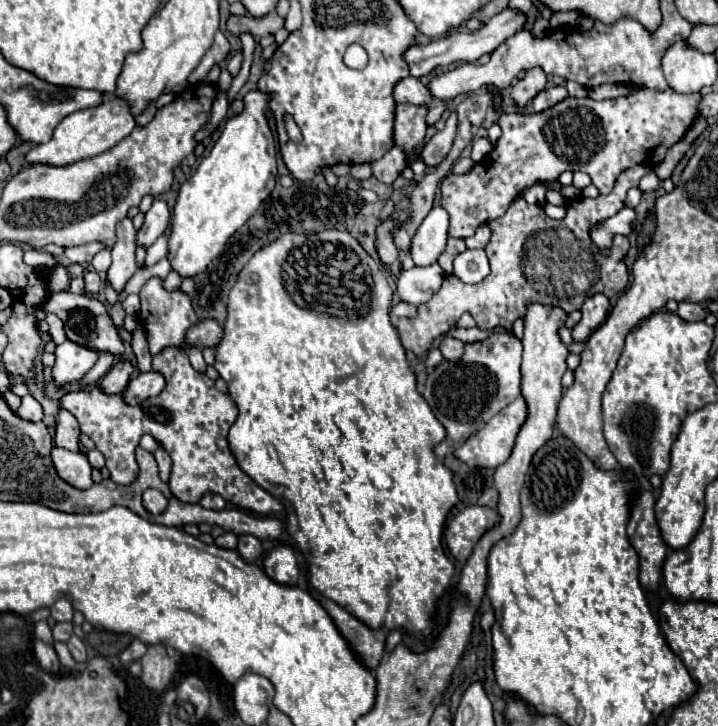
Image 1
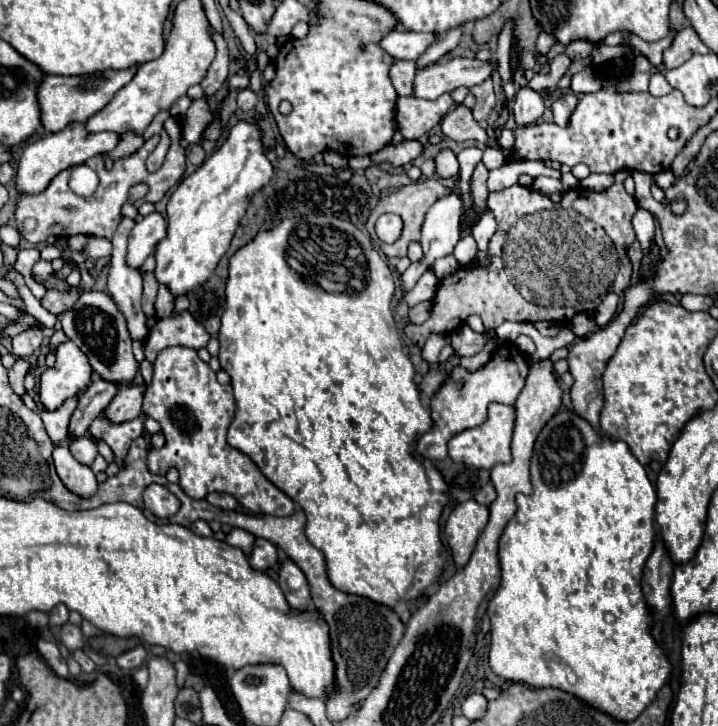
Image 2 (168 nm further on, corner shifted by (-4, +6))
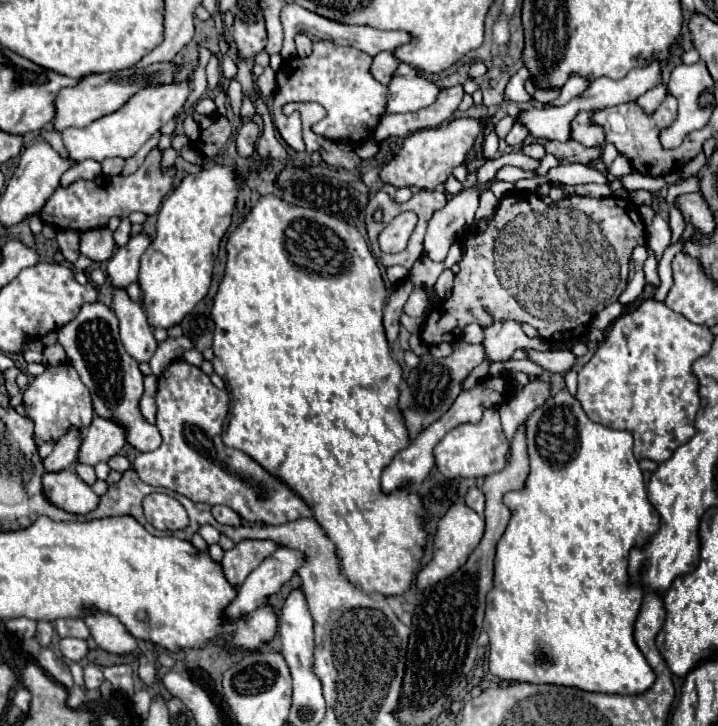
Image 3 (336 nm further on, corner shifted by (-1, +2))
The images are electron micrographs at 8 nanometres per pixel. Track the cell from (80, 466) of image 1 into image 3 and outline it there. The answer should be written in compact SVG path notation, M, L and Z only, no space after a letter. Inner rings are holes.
M64 469L60 473L44 473L42 489L44 497L52 505L74 515L86 515L100 503L100 497L92 491L92 487L84 485L84 481L80 481L72 469Z

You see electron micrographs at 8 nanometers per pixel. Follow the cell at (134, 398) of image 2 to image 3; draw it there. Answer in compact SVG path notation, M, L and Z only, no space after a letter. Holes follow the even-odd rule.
M94 417L92 425L84 431L84 437L86 441L82 439L78 459L90 467L118 455L126 445L124 429L120 429L120 425L112 425L112 421L104 421L102 417Z

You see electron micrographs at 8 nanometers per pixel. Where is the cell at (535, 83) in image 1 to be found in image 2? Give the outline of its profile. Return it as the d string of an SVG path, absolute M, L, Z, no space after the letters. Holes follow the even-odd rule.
M523 85L517 89L517 95L511 103L511 111L515 115L517 125L529 125L535 123L543 111L545 111L545 99L541 91L531 89L529 85Z

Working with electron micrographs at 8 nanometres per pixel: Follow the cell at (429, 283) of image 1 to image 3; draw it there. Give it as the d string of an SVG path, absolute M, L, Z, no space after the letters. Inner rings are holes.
M416 287L406 305L404 305L404 313L410 315L410 317L424 317L428 313L428 297L426 297L426 291L422 287Z

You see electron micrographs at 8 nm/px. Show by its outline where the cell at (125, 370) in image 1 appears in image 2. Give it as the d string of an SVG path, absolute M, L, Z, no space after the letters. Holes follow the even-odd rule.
M95 379L91 383L91 387L79 399L79 405L77 405L77 409L71 417L71 423L69 423L69 433L73 437L81 437L89 429L91 421L103 409L107 409L107 405L111 403L111 399L115 397L117 391L119 391L119 383L105 381L105 379Z

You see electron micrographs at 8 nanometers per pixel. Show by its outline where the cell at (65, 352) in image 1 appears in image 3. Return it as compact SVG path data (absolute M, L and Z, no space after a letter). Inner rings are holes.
M62 363L58 367L48 365L46 371L26 387L22 395L26 415L28 419L34 421L34 441L36 445L40 443L56 443L60 437L64 437L72 427L84 431L92 419L94 419L94 409L90 401L90 393L86 385L80 381L76 369L72 369L70 363Z

